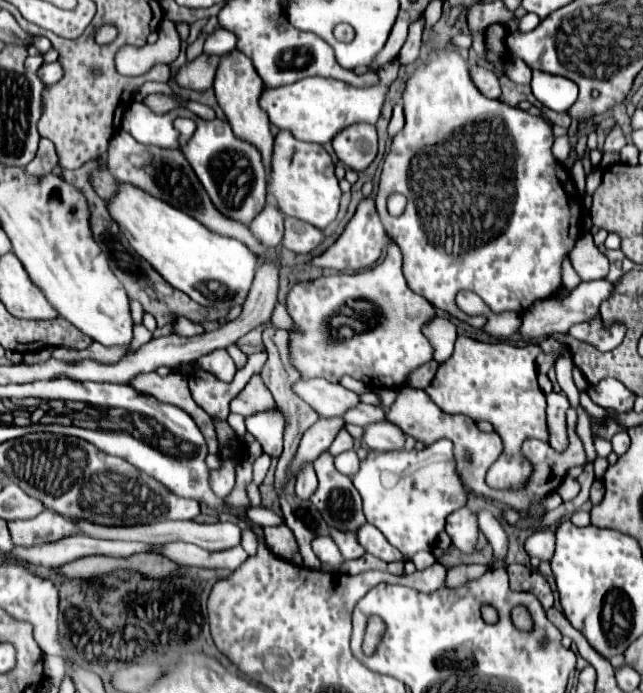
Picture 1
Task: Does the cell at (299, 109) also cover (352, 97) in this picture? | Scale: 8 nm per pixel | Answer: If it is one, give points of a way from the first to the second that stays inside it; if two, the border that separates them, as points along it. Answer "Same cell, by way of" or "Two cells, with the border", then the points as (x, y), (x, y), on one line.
Same cell, by way of (324, 99)

